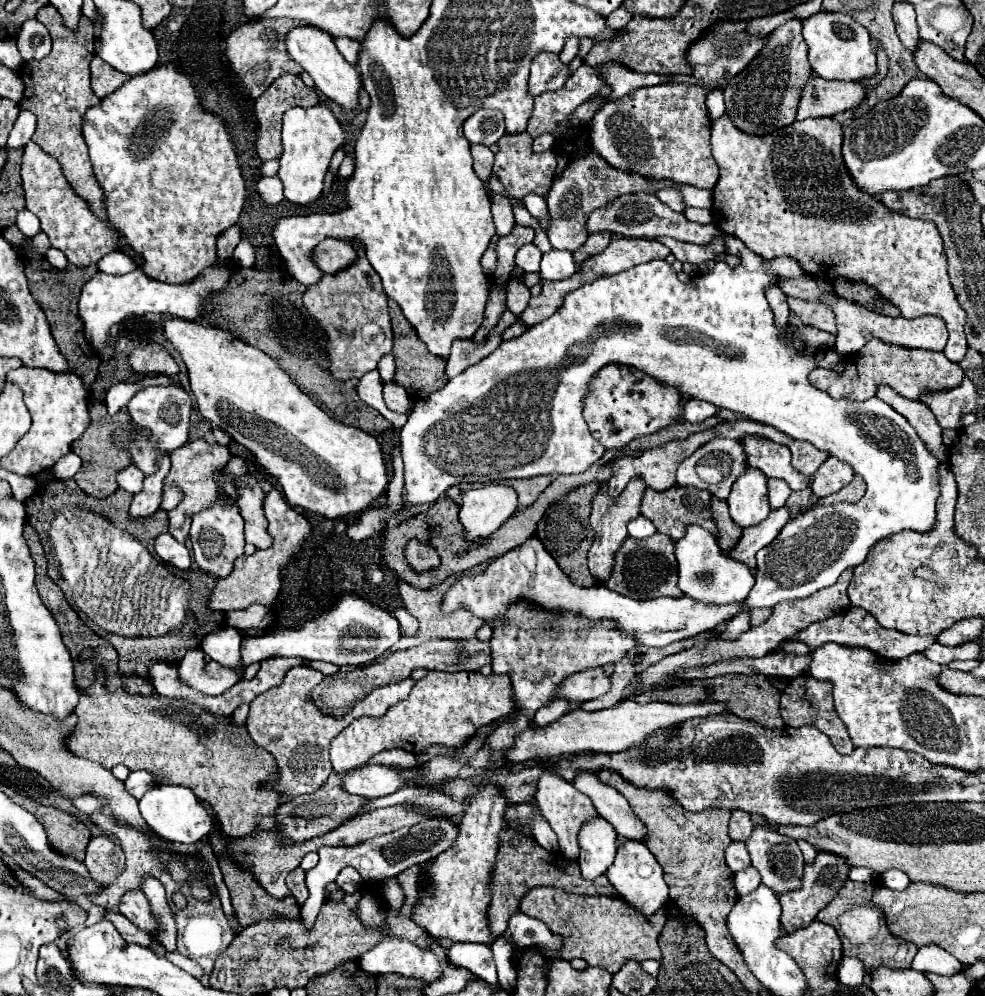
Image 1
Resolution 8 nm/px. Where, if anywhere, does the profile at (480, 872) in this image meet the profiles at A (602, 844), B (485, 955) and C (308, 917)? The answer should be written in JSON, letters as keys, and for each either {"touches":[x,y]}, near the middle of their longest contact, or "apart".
{"A":"apart","B":{"touches":[473,942]},"C":{"touches":[449,846]}}

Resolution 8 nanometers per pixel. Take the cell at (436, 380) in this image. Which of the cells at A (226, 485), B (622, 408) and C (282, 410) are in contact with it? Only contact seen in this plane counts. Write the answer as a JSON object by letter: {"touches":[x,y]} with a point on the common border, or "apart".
{"A":"apart","B":{"touches":[432,393]},"C":"apart"}

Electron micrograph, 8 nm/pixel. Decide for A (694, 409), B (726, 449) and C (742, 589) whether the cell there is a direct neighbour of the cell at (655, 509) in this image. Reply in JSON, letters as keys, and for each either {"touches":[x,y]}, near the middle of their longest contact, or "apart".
{"A":"apart","B":{"touches":[695,487]},"C":{"touches":[697,525]}}

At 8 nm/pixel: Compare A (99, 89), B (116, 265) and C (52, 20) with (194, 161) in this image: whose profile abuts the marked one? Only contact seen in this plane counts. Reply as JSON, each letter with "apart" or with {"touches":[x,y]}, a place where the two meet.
{"A":{"touches":[116,89]},"B":{"touches":[108,253]},"C":{"touches":[91,167]}}

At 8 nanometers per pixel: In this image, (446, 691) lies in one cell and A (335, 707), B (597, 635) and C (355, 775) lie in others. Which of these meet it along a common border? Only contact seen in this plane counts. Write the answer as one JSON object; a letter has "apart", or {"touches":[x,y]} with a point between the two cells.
{"A":{"touches":[454,670]},"B":{"touches":[512,688]},"C":{"touches":[356,767]}}

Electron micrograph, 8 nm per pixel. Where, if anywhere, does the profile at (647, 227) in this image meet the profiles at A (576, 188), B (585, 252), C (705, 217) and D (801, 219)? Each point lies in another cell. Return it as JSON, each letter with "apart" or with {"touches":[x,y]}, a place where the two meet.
{"A":{"touches":[610,201]},"B":{"touches":[602,231]},"C":{"touches":[695,221]},"D":{"touches":[717,227]}}

